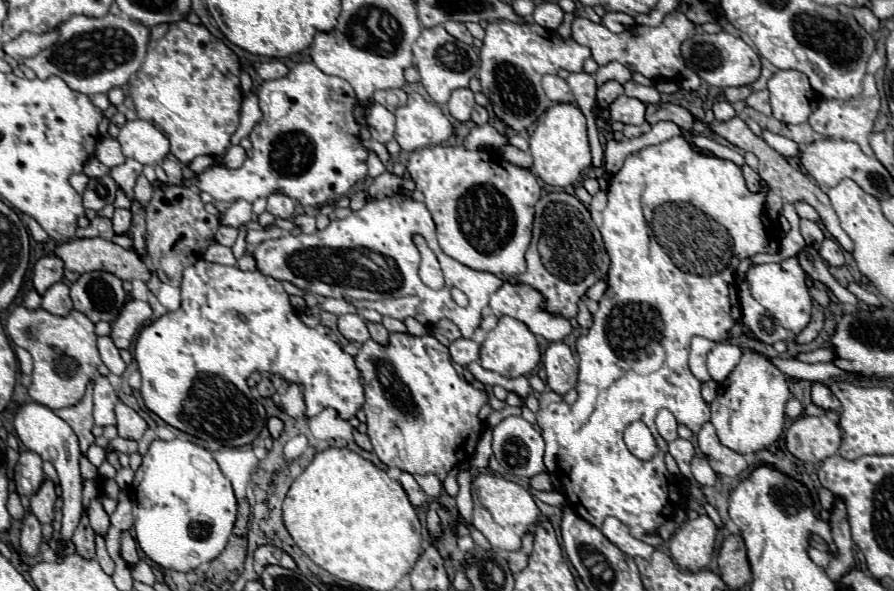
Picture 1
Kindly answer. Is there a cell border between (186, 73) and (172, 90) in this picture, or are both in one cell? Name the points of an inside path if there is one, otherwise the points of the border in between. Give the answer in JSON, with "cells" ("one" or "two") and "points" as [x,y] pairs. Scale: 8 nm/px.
{"cells":"one","points":[[173,76]]}

